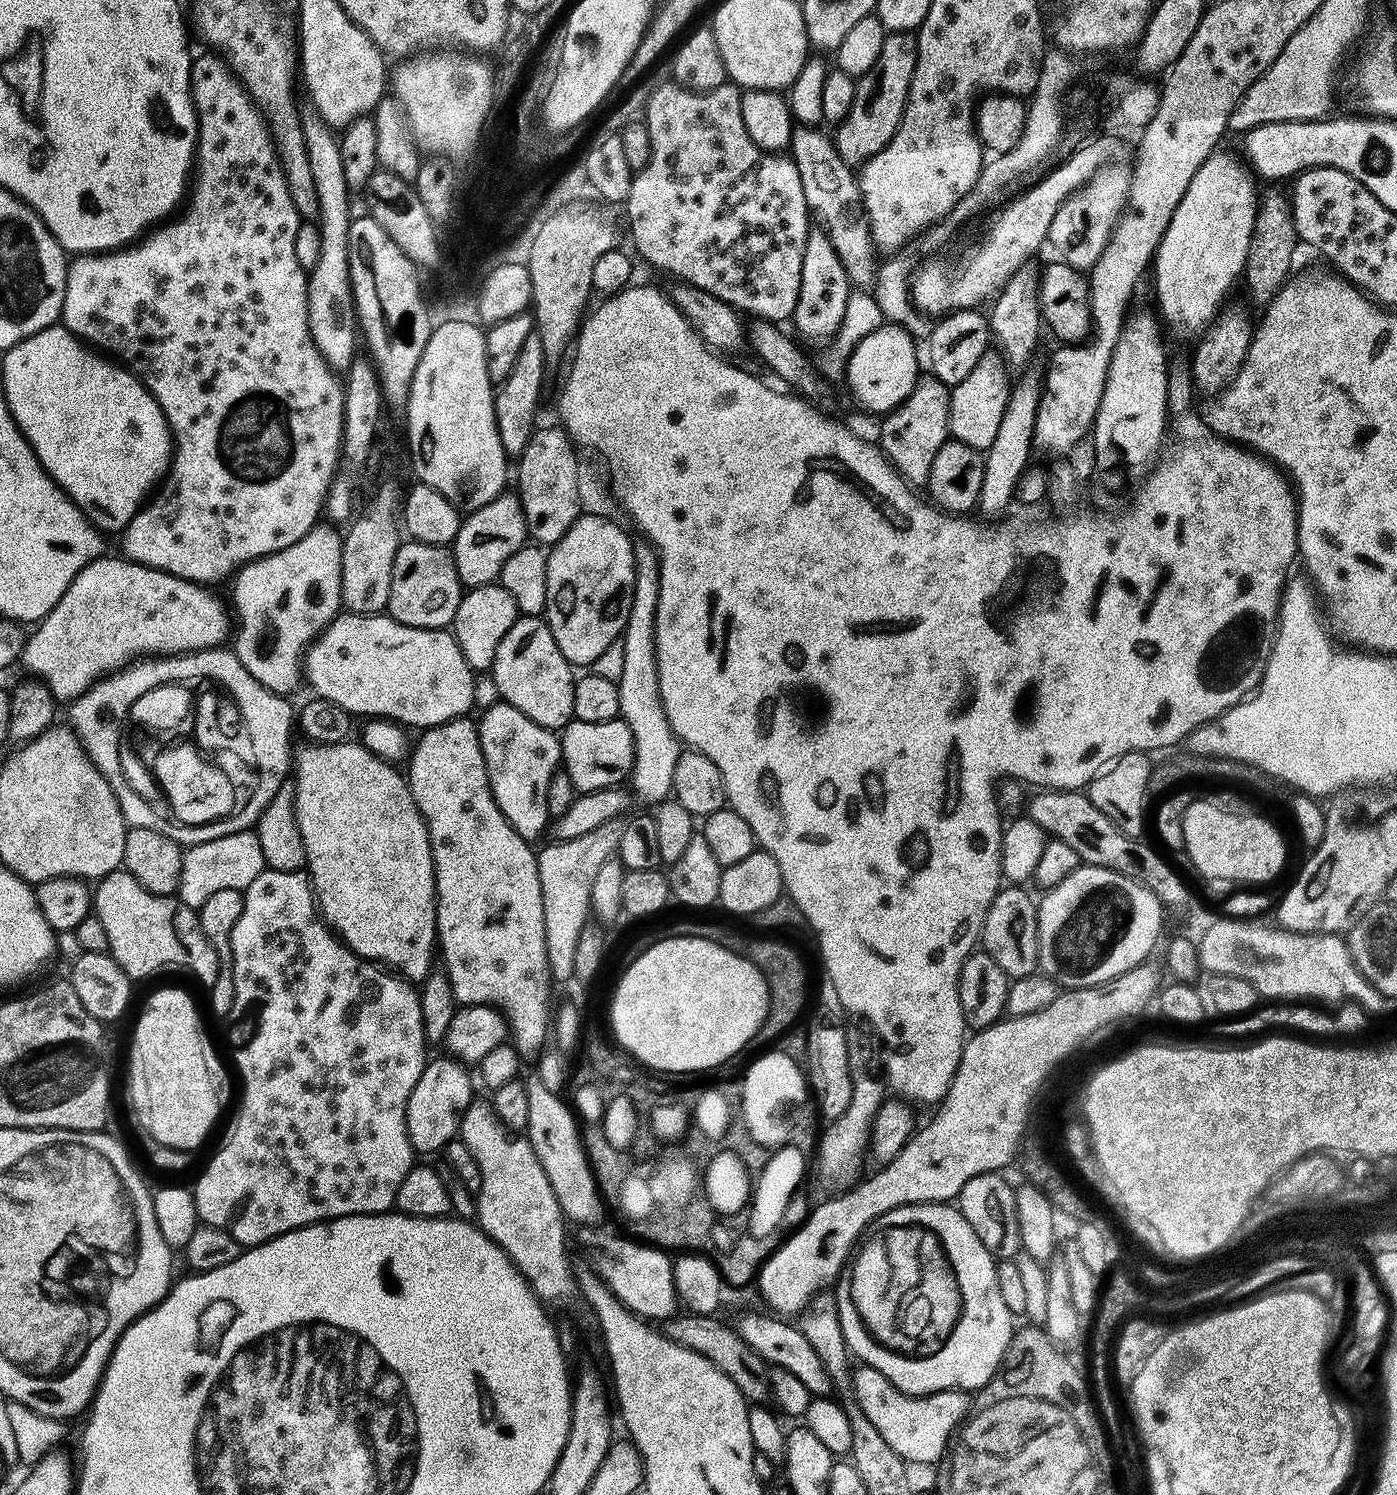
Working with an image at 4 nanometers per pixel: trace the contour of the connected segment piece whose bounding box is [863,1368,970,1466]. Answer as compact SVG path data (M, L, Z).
M868 1368L866 1374L872 1383L872 1396L876 1399L876 1404L863 1405L865 1416L878 1428L878 1433L882 1434L887 1445L909 1465L934 1463L943 1454L956 1423L958 1428L961 1421L969 1415L970 1396L964 1393L967 1391L909 1394L898 1390L896 1385L888 1381L888 1377L882 1375L879 1368Z

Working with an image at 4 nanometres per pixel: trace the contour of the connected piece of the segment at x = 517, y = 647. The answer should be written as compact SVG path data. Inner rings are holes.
M521 615L514 626L506 630L506 638L498 642L490 674L494 682L498 682L503 703L522 710L522 714L526 714L530 722L538 722L538 726L561 730L574 719L572 711L577 677L572 676L573 665L568 663L562 650L558 650L558 642L554 642L547 619L537 616Z

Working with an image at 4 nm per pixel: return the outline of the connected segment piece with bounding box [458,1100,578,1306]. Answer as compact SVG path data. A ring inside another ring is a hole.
M472 1101L462 1116L458 1138L470 1150L482 1173L482 1186L475 1197L475 1219L485 1234L512 1259L541 1301L548 1306L560 1304L578 1292L578 1280L568 1261L568 1244L564 1241L566 1216L560 1211L529 1141L522 1136L510 1136L489 1101Z

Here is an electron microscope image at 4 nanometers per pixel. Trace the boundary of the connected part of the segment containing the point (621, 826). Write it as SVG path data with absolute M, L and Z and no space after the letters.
M615 816L588 834L551 842L537 853L539 884L543 896L544 941L547 944L549 971L557 983L571 981L574 977L574 955L578 940L592 914L591 890L594 877L604 861L619 853L626 824L625 817Z

